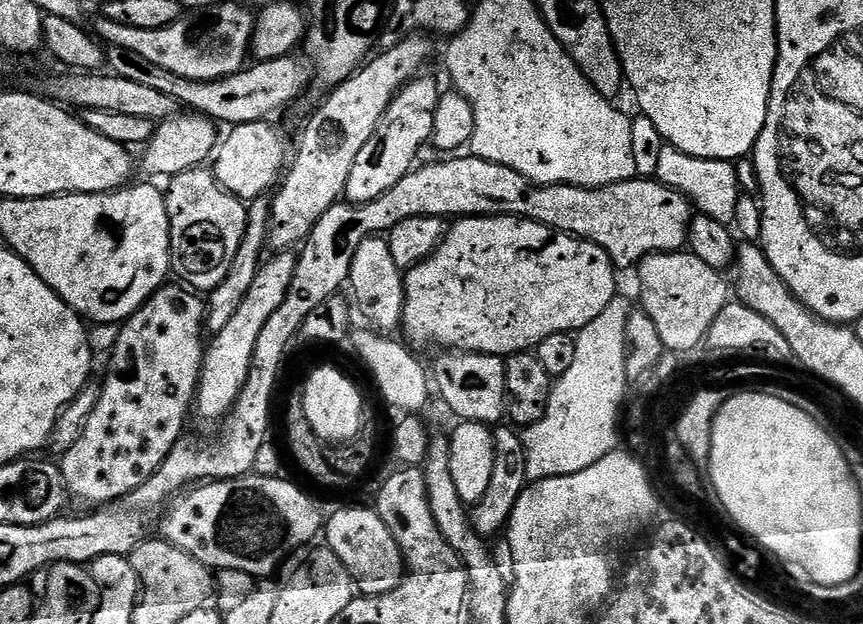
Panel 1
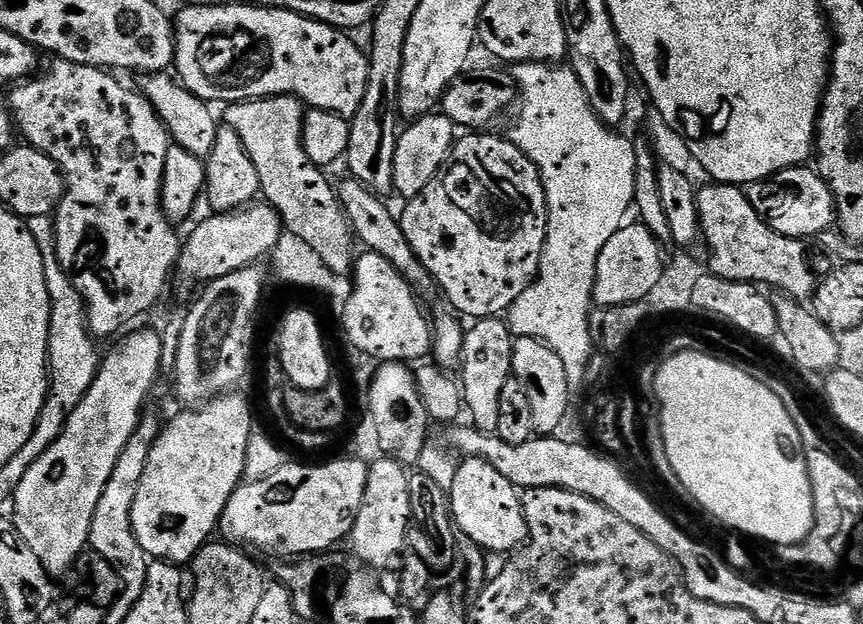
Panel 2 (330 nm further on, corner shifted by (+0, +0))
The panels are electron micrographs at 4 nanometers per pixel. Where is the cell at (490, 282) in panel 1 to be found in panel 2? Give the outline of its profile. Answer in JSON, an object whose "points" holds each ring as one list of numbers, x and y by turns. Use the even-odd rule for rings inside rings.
{"points":[[625,223,623,228,616,231,614,238,610,238,606,246,602,246,602,254,598,258,596,285,592,291,593,301,601,309,605,309,633,304,646,298,646,294,654,290,658,278,662,278,664,273,666,263,664,252,665,249,656,241,654,234,650,234,645,224]]}

